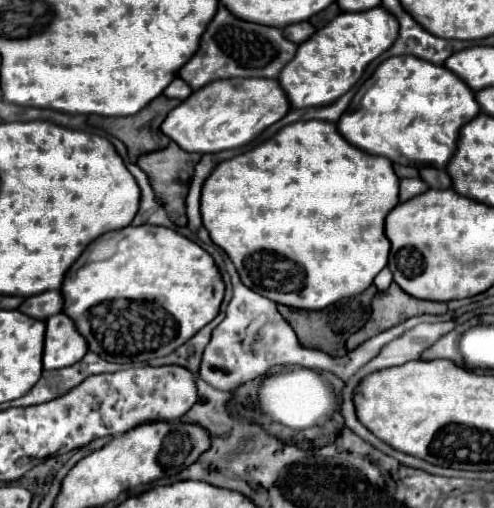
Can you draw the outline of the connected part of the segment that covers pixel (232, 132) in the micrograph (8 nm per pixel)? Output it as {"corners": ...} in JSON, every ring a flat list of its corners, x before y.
{"corners":[[221,79,201,87,179,107,175,107,163,121,161,131,185,151,217,153,247,145,269,125,283,119,289,109,291,103,277,79]]}

